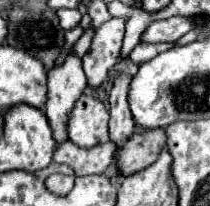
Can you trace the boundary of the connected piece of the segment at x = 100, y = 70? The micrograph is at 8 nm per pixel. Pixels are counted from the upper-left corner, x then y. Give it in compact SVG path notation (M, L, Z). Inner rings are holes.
M110 19L102 27L94 31L90 51L82 57L84 73L88 77L88 85L98 89L108 71L118 63L118 53L124 39L124 19Z

